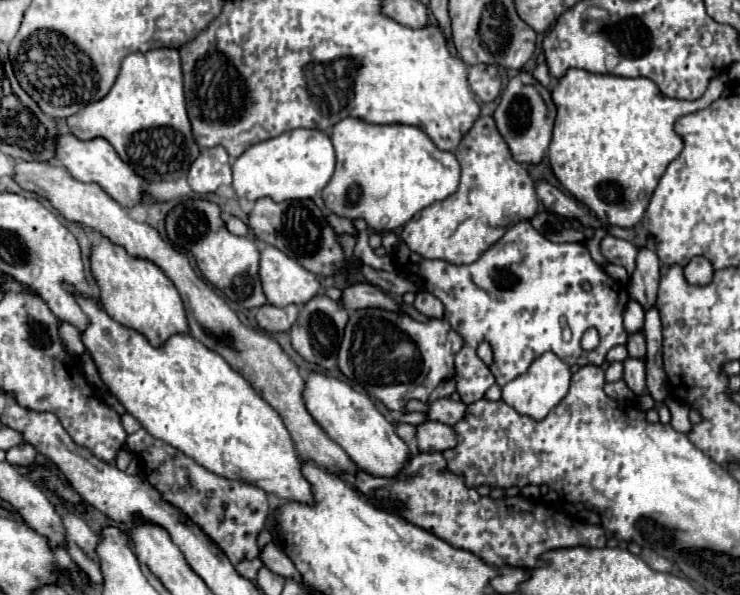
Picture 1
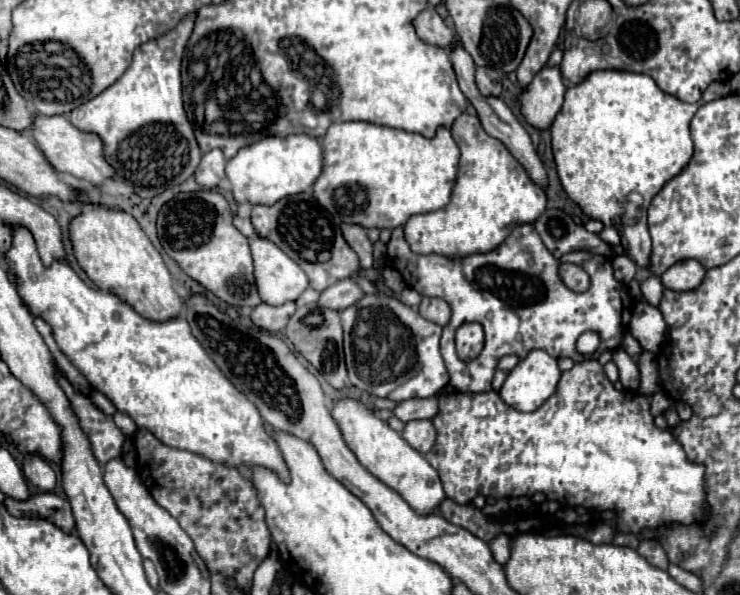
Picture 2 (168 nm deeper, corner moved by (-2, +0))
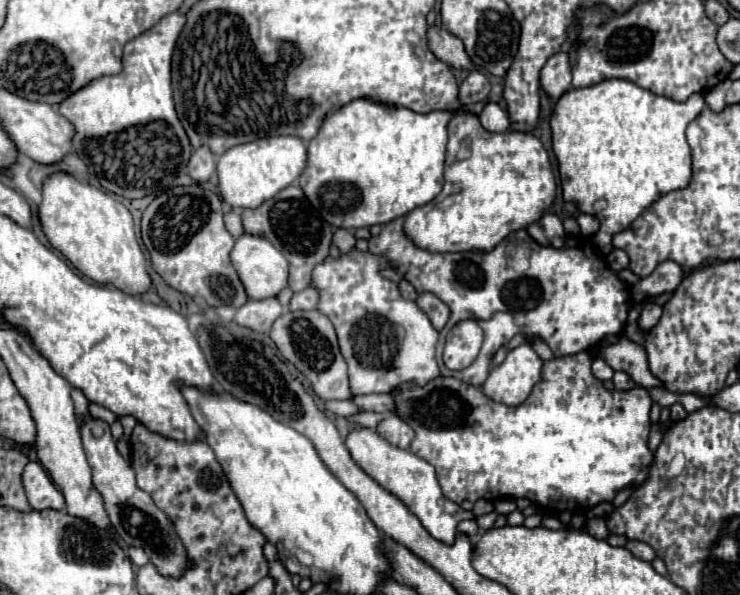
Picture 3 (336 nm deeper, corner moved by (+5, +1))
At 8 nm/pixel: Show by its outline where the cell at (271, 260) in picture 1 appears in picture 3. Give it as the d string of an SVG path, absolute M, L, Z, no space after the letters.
M243 233L237 241L235 247L231 249L231 263L239 275L239 279L243 279L243 287L249 295L249 299L267 299L267 297L275 297L281 289L287 287L287 269L289 263L287 259L263 237L255 237L249 233Z

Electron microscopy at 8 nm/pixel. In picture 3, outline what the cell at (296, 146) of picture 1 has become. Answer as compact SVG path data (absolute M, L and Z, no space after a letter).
M293 135L265 137L251 143L243 143L239 147L231 147L217 161L221 197L231 207L259 207L263 201L275 197L281 189L297 181L305 169L305 163L307 147L299 137Z

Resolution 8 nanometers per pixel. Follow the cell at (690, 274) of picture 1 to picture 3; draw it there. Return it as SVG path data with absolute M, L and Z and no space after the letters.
M663 261L663 263L659 263L659 267L655 267L655 271L649 277L645 277L633 285L633 289L631 289L633 301L643 303L649 297L657 297L667 291L675 291L677 285L681 283L681 279L683 279L681 267L675 261Z

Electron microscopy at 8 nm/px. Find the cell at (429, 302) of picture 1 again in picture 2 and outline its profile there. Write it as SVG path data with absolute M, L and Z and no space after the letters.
M430 296L422 298L418 312L426 320L432 320L432 322L436 322L440 326L446 326L448 320L450 320L450 306L442 298L430 298Z

